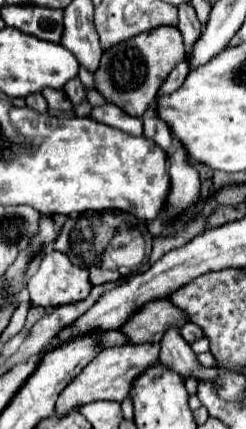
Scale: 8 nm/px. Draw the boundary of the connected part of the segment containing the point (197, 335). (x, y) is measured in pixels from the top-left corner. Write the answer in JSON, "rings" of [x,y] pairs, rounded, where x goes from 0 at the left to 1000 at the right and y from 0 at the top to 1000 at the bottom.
{"rings":[[[752,753],[752,762],[736,762],[728,776],[736,776],[736,786],[744,786],[760,800],[793,800],[793,795],[825,790],[817,762],[801,762],[801,758],[785,758],[785,753]]]}

